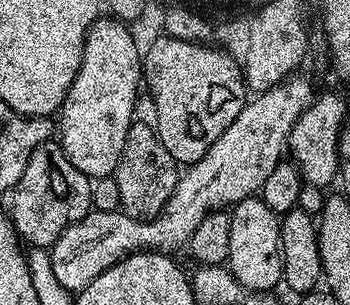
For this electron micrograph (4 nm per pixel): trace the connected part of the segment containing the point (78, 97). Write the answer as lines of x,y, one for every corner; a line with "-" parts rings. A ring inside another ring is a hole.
101,16
88,29
82,63
58,114
58,140
64,153
90,179
111,177
116,172
122,147
136,109
136,92
142,89
142,49
136,46
127,24

